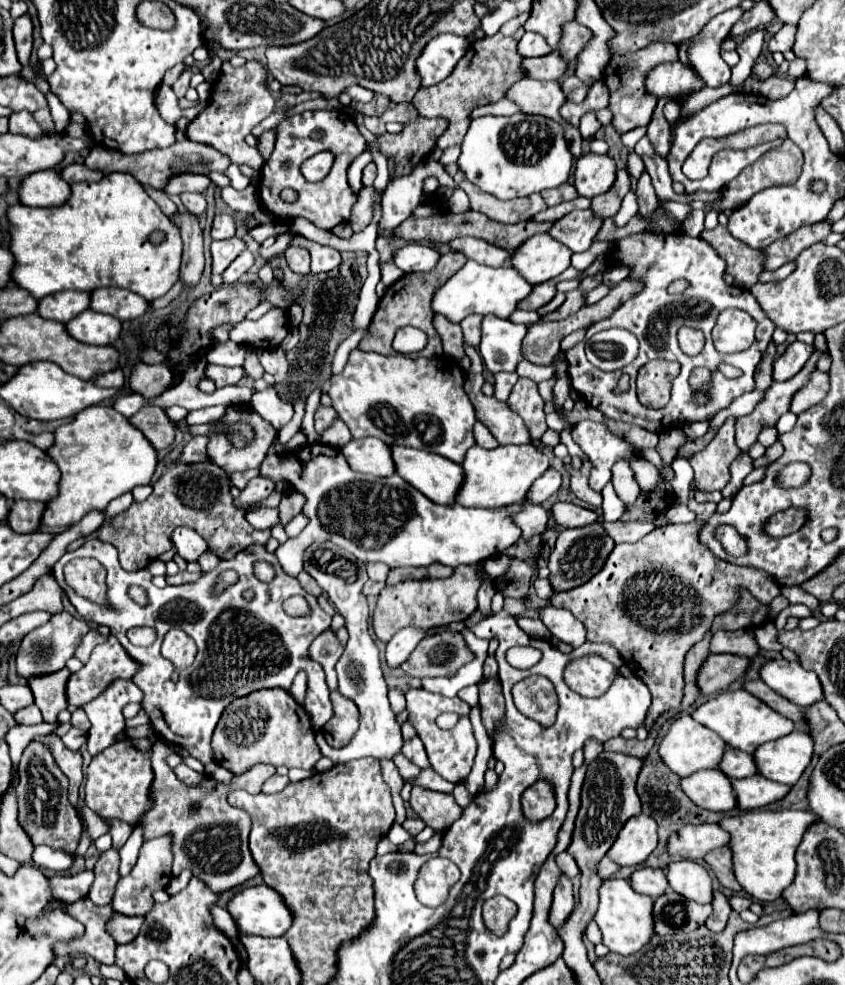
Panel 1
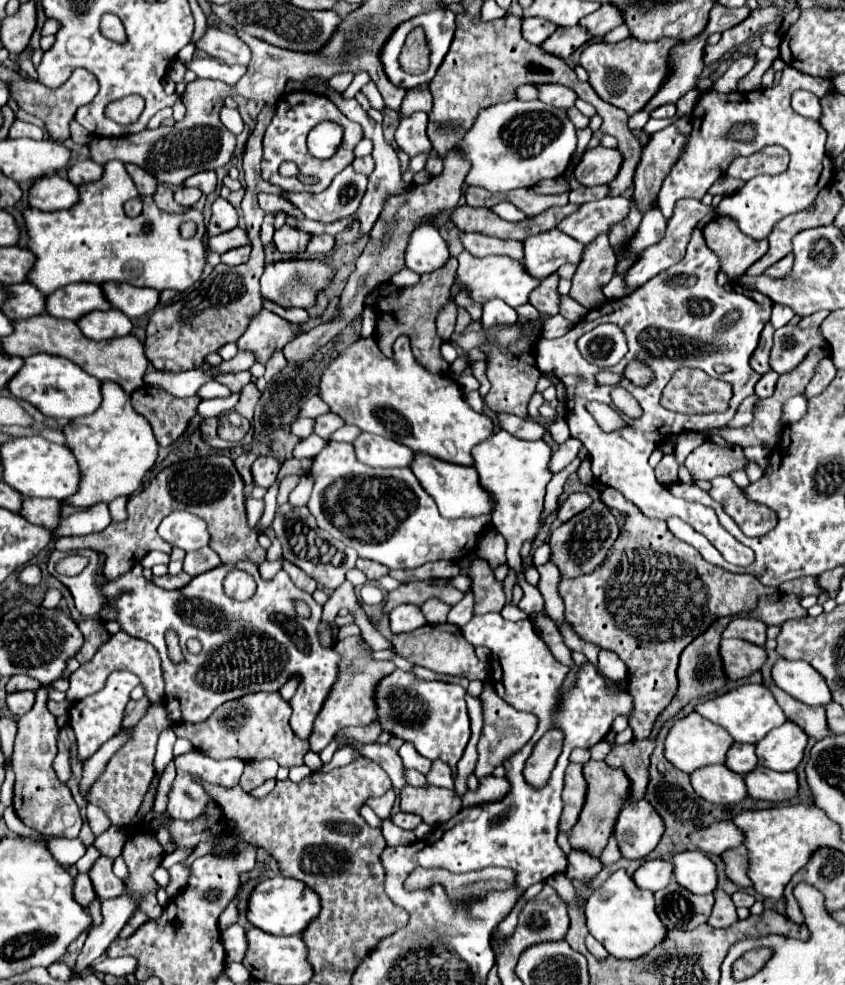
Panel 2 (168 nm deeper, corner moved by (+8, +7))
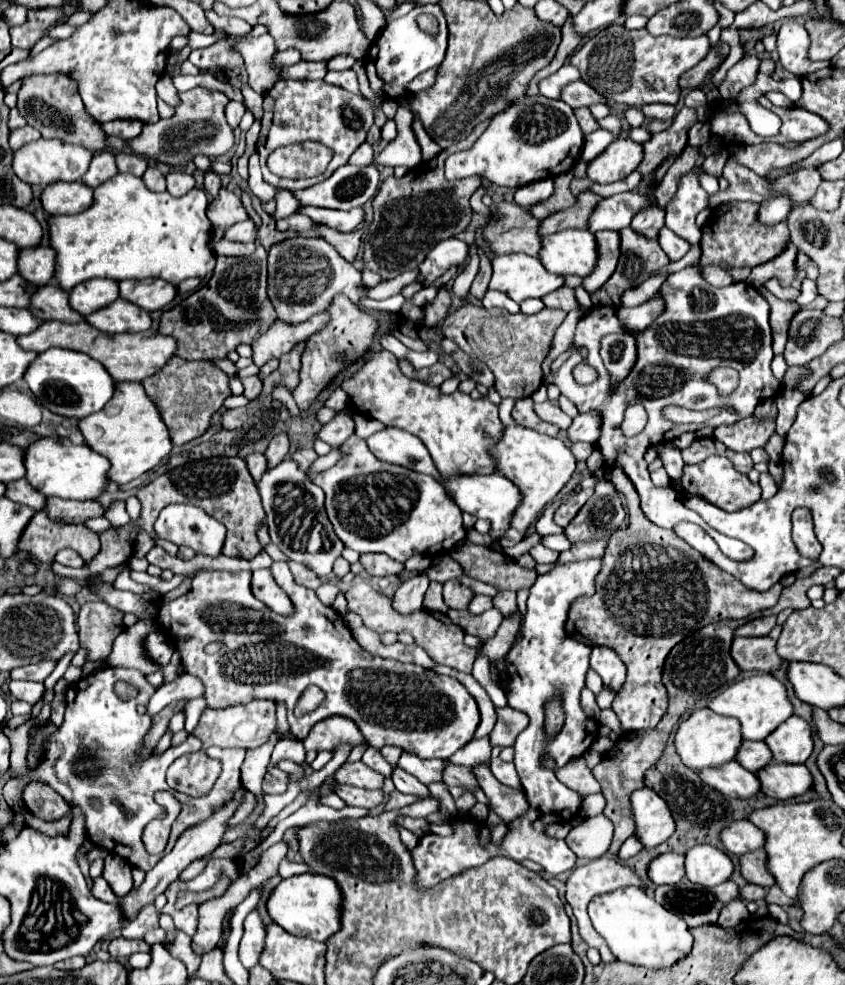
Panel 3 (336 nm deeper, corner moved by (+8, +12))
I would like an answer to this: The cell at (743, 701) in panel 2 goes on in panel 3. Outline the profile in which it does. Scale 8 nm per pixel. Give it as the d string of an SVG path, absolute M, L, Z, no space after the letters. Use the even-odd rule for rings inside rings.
M756 674L744 680L736 680L722 694L710 700L708 708L722 716L734 716L742 724L742 736L746 740L764 740L770 732L774 732L784 720L792 716L792 704L788 700L786 688L772 674Z

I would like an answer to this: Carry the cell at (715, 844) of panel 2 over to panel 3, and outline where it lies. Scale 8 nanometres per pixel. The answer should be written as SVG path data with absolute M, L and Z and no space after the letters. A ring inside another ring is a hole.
M736 820L722 832L722 844L732 854L746 854L752 850L760 850L766 844L766 834L756 828L750 820Z

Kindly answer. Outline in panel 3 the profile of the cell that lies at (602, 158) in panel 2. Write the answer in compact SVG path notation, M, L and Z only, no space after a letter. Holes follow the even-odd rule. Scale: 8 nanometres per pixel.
M618 138L610 144L608 152L602 152L598 160L588 164L588 178L596 184L612 184L632 174L644 158L644 148L630 138Z

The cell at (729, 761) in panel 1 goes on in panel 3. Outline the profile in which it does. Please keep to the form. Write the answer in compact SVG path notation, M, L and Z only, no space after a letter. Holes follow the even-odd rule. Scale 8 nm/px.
M744 740L742 742L742 752L738 752L736 760L750 772L762 770L766 764L772 762L772 752L766 746L766 742L752 742Z

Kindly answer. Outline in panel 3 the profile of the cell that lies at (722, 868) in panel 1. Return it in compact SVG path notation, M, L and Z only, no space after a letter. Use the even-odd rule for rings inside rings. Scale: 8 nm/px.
M754 850L748 852L746 856L740 856L740 864L742 864L742 876L746 878L746 882L750 884L758 884L762 888L770 888L776 884L774 876L768 870L768 854L764 850Z

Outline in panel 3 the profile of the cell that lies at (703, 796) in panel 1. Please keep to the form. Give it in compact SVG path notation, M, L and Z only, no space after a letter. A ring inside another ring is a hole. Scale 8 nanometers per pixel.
M736 760L724 764L722 768L700 770L700 776L712 788L718 788L724 796L730 798L752 798L760 792L760 780L756 774L748 772Z

